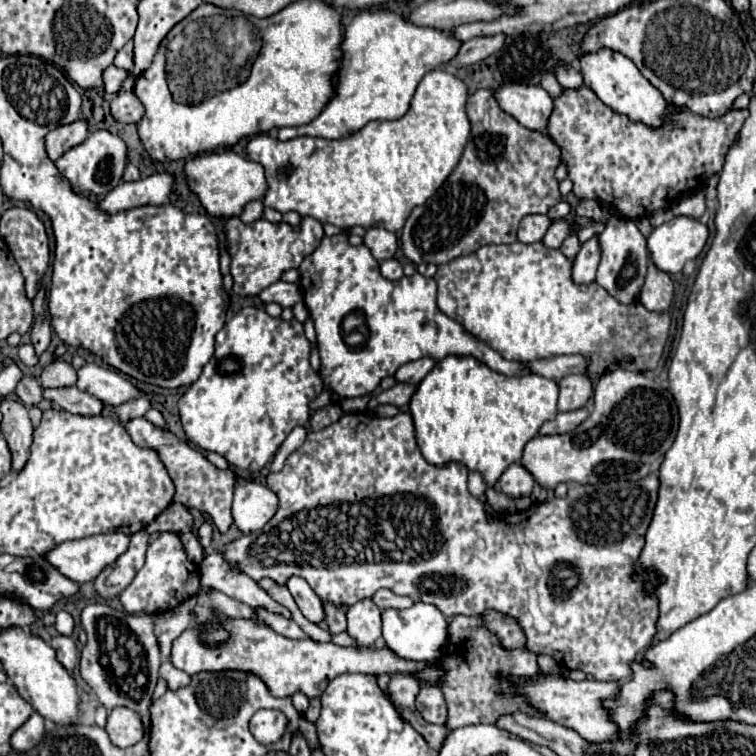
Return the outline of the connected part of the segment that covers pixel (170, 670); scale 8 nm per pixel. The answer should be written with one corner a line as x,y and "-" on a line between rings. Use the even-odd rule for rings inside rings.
164,661
160,665
160,677
168,683
168,689
180,689
186,687
190,681
188,673
180,673
180,669
176,669
170,661

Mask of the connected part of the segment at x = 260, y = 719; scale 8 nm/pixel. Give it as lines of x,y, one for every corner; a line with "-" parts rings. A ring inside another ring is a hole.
264,709
264,711
254,713
254,717
250,721
250,731
258,743
270,745
270,743
276,743
284,735
286,725
288,725
288,719
282,711

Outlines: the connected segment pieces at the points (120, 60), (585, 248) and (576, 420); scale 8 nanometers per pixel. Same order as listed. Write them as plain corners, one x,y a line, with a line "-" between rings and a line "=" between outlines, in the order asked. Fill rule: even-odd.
128,41
114,57
114,65
120,69
132,69
132,41
=
594,235
580,247
578,255
572,261
572,281
592,283
596,277
598,263
600,263
600,243
598,243
598,235
=
586,407
568,411
568,413
558,413
554,421
548,421
548,423
542,425
540,433
542,433
542,435
562,435
562,433
570,433
570,431
576,429
586,417
588,417

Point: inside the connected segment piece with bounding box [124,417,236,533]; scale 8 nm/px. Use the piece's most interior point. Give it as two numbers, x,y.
199,484

